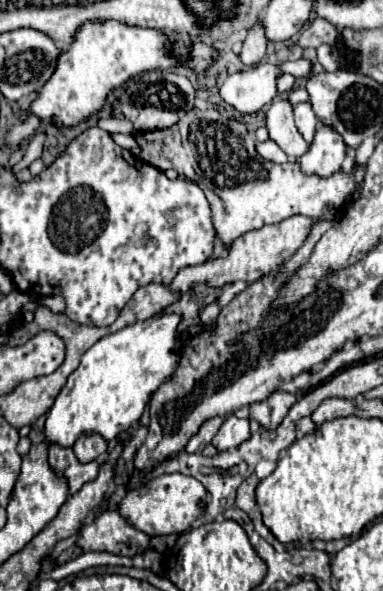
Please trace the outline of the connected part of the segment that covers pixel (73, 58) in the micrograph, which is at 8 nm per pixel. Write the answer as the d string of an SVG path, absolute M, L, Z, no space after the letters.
M114 20L86 22L78 30L70 50L60 54L56 72L42 86L38 100L30 106L30 112L60 126L76 126L102 108L112 88L126 84L142 72L174 66L176 58L168 54L168 48L170 44L166 36L154 28L136 28Z

